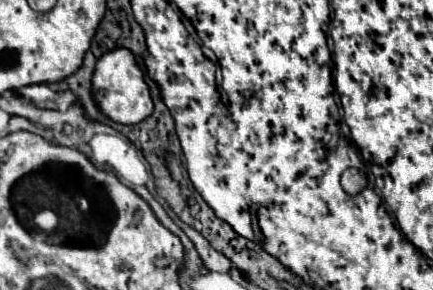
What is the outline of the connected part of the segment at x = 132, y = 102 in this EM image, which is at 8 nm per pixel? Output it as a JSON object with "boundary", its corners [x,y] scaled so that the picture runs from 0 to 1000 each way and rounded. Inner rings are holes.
{"boundary":[[[291,162],[249,176],[245,190],[236,190],[236,203],[226,203],[212,300],[217,300],[217,328],[226,341],[236,390],[273,424],[309,431],[309,424],[323,424],[328,410],[337,410],[356,383],[346,300],[333,279],[333,252],[328,252],[323,224],[314,217],[309,183]]]}

